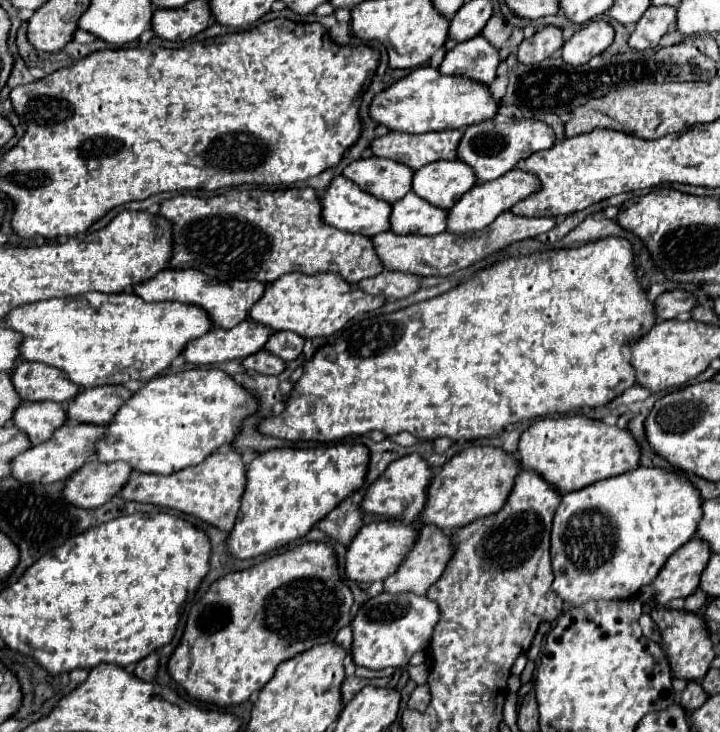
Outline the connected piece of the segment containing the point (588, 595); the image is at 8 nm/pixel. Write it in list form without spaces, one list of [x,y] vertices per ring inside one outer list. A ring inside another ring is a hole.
[[[638,466],[620,476],[590,484],[578,492],[562,496],[558,512],[552,520],[550,556],[552,556],[552,590],[570,606],[588,600],[628,600],[642,586],[650,584],[666,558],[686,544],[702,518],[702,498],[698,490],[682,476],[668,474],[660,468]]]

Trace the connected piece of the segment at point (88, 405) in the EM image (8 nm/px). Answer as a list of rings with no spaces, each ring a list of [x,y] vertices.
[[[96,386],[90,390],[82,388],[68,404],[68,422],[108,424],[130,396],[132,392],[124,386]]]

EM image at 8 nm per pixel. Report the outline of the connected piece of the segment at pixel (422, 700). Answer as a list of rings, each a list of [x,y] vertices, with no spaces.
[[[416,686],[416,690],[410,694],[408,698],[408,704],[406,708],[410,710],[418,710],[418,712],[424,712],[426,706],[430,702],[430,692],[428,692],[428,686]]]

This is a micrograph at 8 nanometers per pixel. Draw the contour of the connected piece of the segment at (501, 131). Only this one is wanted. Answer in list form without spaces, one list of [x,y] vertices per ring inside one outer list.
[[[496,114],[492,120],[468,126],[464,130],[462,142],[458,144],[458,160],[466,162],[474,170],[478,182],[490,182],[512,170],[518,160],[528,158],[534,152],[546,150],[552,144],[554,144],[554,132],[544,122],[520,120]]]

